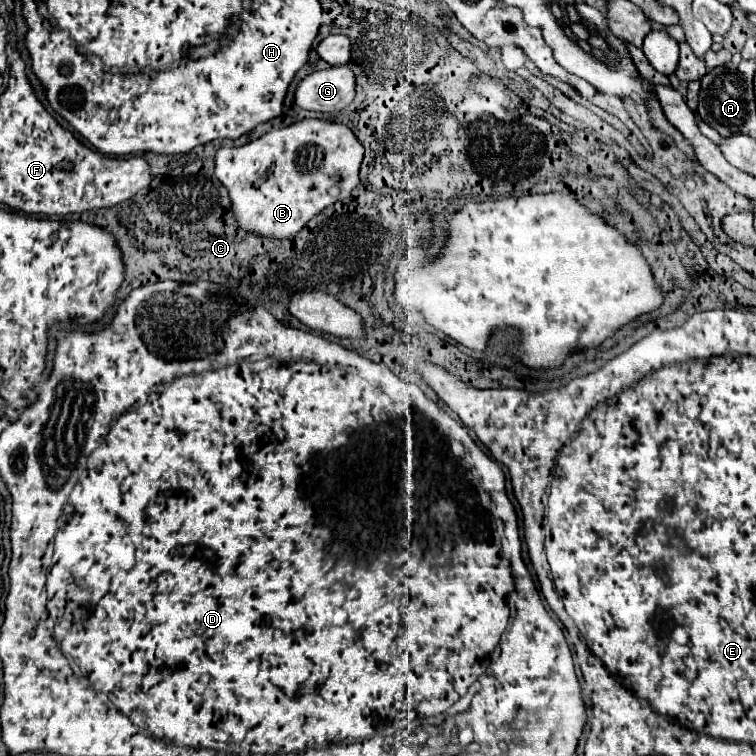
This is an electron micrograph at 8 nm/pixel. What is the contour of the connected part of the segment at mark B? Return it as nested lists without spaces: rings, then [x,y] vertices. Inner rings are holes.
[[[302,120],[244,146],[218,148],[214,174],[230,192],[232,214],[240,230],[286,240],[298,234],[306,220],[352,194],[360,184],[362,156],[362,144],[344,124]]]

